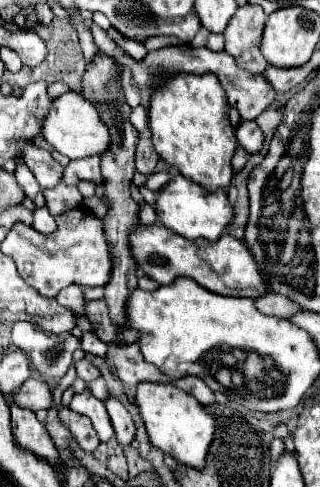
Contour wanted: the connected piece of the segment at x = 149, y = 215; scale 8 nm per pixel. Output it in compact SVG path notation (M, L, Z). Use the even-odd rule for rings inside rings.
M145 202L140 207L139 219L142 225L152 225L157 221L157 214L155 210Z

